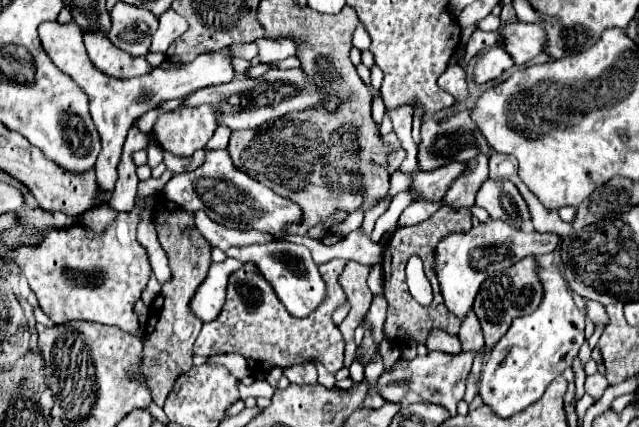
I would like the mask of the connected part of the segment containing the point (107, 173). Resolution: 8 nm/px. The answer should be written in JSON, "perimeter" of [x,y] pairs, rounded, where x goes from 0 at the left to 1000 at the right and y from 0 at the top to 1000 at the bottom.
{"perimeter":[[[91,49],[88,54],[66,54],[59,63],[59,87],[66,96],[66,115],[81,138],[81,148],[94,166],[110,176],[141,227],[141,269],[144,269],[144,283],[147,283],[147,293],[156,311],[156,326],[160,326],[160,354],[156,354],[153,377],[150,377],[150,415],[153,415],[156,438],[163,447],[175,447],[182,433],[182,419],[185,419],[182,391],[188,382],[197,311],[222,265],[228,265],[232,255],[238,255],[250,237],[294,227],[297,218],[304,218],[310,208],[357,194],[366,185],[366,157],[363,157],[366,133],[363,133],[357,110],[341,115],[335,124],[332,119],[313,124],[304,143],[297,143],[285,157],[269,157],[269,162],[250,162],[247,157],[225,180],[185,185],[185,180],[172,180],[172,176],[160,171],[156,162],[150,162],[144,152],[144,143],[138,143],[138,129],[135,129],[131,101],[128,101],[128,68],[116,49],[100,54],[100,59],[94,59]]]}

